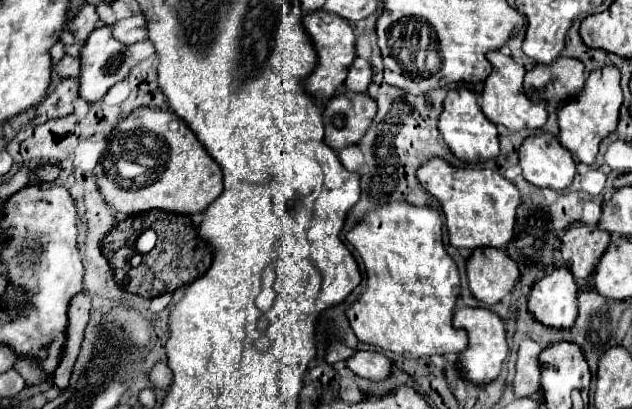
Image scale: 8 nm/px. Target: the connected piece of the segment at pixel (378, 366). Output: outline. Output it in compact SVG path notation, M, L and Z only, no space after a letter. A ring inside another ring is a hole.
M356 351L352 357L346 359L346 365L358 377L364 377L370 381L384 381L392 369L392 361L378 351Z

